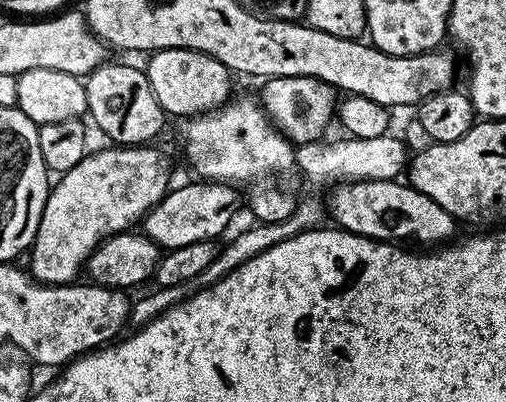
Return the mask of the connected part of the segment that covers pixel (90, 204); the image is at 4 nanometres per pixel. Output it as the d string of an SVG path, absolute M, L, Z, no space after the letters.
M105 145L102 151L96 151L96 149L90 150L84 157L83 161L79 161L79 165L75 165L75 169L64 172L60 176L61 179L52 184L49 196L45 202L45 208L43 209L43 217L39 221L39 229L37 230L37 238L33 240L33 246L31 248L31 256L33 255L33 267L31 266L31 274L34 279L40 281L40 283L71 283L78 278L77 275L82 274L83 268L88 264L89 257L92 255L93 250L104 241L104 239L110 239L112 235L119 235L130 230L129 227L132 223L140 224L144 220L145 215L153 208L155 204L161 200L165 194L170 190L171 182L169 183L169 163L165 160L165 155L161 151L156 151L156 146L153 145Z

